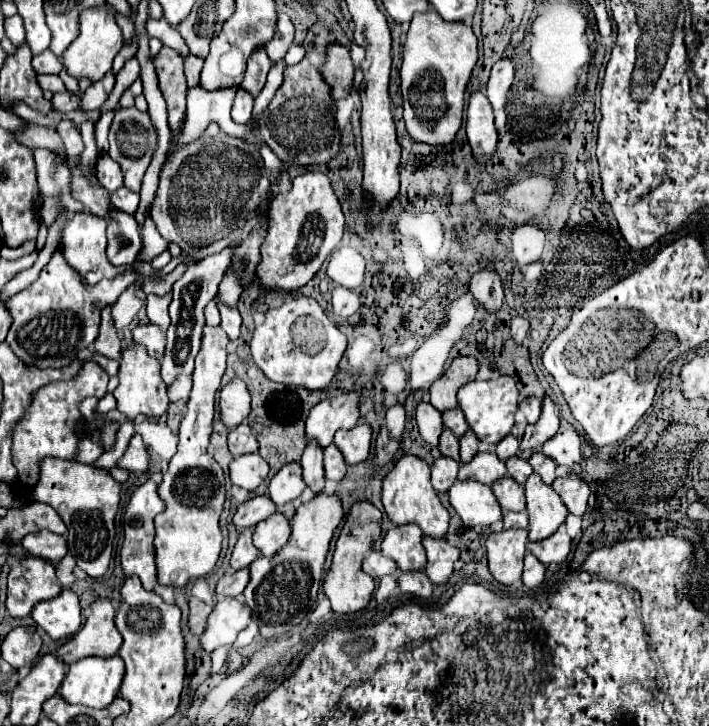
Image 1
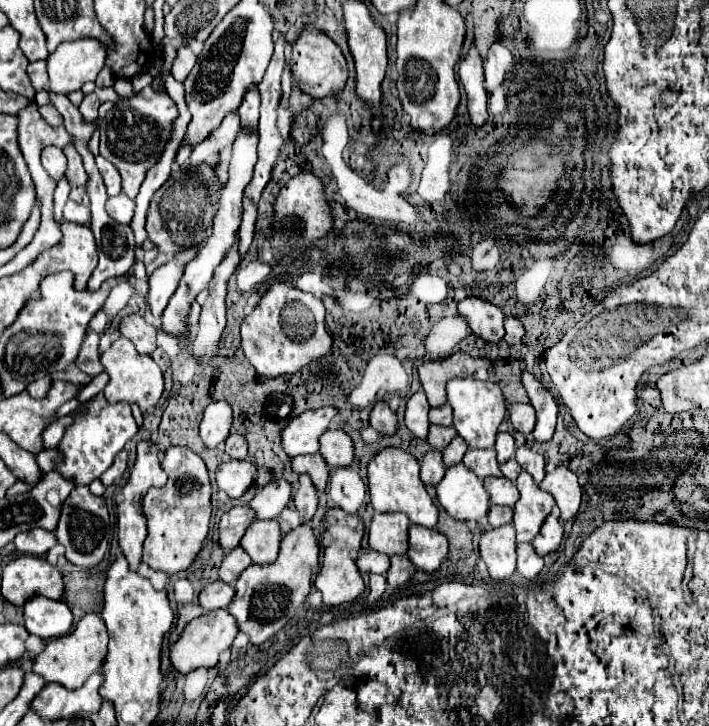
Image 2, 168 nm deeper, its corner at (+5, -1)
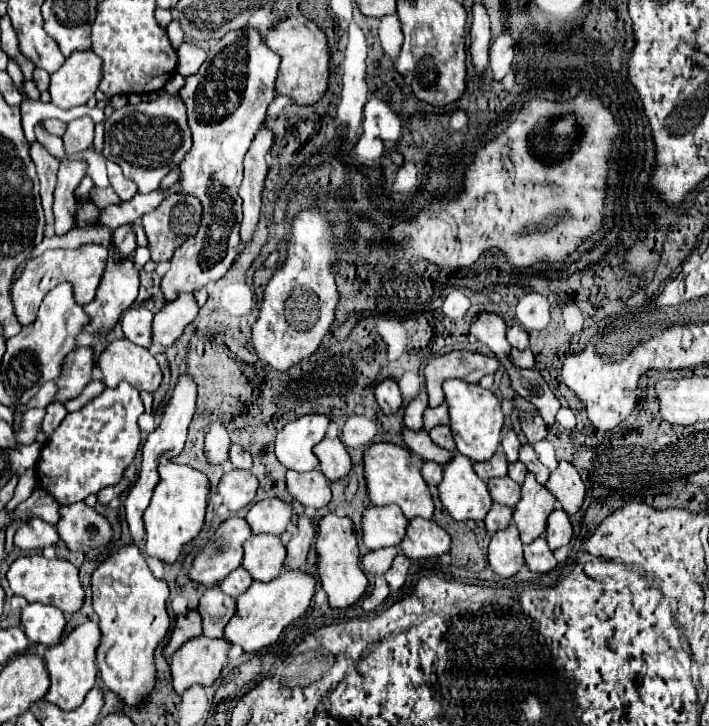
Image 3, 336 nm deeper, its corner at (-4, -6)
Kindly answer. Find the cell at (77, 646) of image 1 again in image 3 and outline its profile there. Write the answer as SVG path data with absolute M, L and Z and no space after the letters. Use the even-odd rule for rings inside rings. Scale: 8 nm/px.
M85 622L85 624L77 626L57 646L47 648L45 664L47 664L47 670L49 670L49 678L51 678L49 692L45 694L47 702L59 706L61 710L75 710L83 702L85 694L95 686L95 676L97 676L95 652L97 652L99 642L101 642L99 626L95 622Z

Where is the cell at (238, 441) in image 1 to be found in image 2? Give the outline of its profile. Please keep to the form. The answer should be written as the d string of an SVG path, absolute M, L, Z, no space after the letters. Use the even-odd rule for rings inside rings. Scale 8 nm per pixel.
M232 433L228 439L226 439L226 457L228 459L246 459L248 457L248 441L238 435L238 433Z

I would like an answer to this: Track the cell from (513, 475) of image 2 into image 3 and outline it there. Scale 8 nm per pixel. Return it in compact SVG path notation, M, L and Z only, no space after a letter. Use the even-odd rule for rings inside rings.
M517 460L517 462L509 464L509 478L513 478L517 484L523 484L525 474L527 474L527 466L523 462Z

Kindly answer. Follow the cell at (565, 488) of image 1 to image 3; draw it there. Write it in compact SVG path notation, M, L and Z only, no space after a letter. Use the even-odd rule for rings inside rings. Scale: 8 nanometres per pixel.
M559 460L559 466L551 472L545 488L559 500L563 510L573 516L585 498L585 484L577 468L565 460Z

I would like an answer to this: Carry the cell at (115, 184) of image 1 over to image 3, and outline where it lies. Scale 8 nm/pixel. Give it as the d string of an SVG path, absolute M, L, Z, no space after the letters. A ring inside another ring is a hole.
M107 162L107 174L109 174L109 180L111 180L111 186L113 186L115 194L121 200L131 200L137 194L135 182L129 180L129 178L125 178L123 172L121 172L121 168L115 162Z

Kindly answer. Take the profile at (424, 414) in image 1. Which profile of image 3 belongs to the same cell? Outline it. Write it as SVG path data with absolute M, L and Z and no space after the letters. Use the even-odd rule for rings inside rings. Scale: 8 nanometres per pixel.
M421 390L403 410L403 424L411 430L423 428L423 412L427 408L427 392Z

